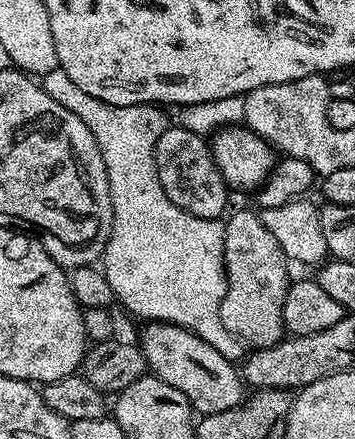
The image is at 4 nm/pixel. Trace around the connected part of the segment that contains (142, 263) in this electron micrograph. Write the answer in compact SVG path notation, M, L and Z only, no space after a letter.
M60 68L41 75L40 85L56 104L64 104L68 112L76 112L84 120L100 148L112 196L112 232L100 269L112 284L120 306L122 302L121 309L138 320L182 326L212 344L220 356L237 363L243 357L244 343L224 328L218 315L218 306L226 294L226 279L202 278L202 262L222 262L224 226L213 218L192 216L192 212L184 212L184 208L176 208L168 200L154 159L156 140L160 140L164 129L158 111L161 109L154 104L113 106L96 100L84 88L72 84L68 72Z

